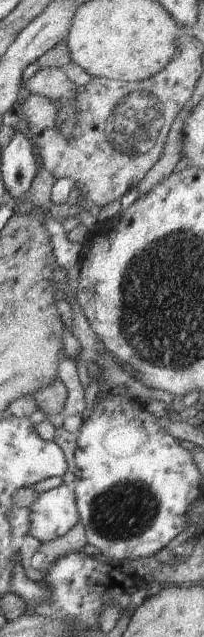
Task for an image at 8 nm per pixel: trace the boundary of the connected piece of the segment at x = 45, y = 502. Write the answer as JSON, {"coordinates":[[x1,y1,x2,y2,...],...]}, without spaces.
{"coordinates":[[66,483,39,493,30,510,27,535,49,542,61,538,79,522,76,495]]}

